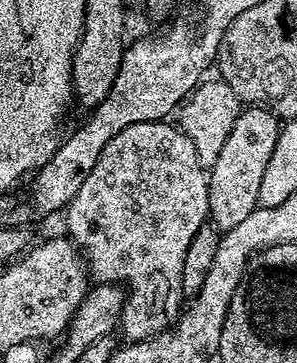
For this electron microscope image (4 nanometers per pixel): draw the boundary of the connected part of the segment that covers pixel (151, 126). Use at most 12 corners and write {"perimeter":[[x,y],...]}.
{"perimeter":[[124,126],[65,209],[127,341],[184,308],[207,223],[192,138]]}

